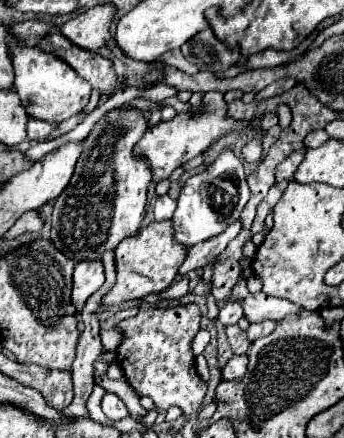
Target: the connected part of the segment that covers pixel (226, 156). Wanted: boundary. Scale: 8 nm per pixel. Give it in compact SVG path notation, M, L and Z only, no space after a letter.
M231 149L221 151L219 157L209 163L203 173L189 177L179 193L179 203L173 215L177 241L191 247L209 237L215 237L217 233L221 233L221 229L225 229L225 225L229 225L229 221L239 219L249 197L251 189L247 185L247 175L241 157L237 157Z

